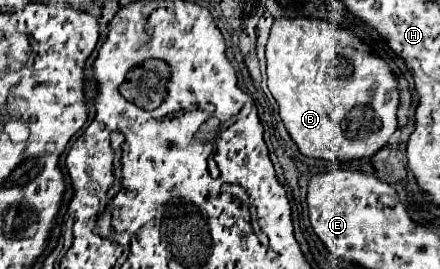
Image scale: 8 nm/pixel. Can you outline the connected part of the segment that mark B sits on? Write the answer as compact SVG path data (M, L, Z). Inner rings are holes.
M277 19L271 27L267 43L267 83L279 105L279 117L307 157L331 163L373 157L381 151L397 129L397 81L389 65L373 55L371 47L361 43L351 31L335 27L327 21L311 19Z

